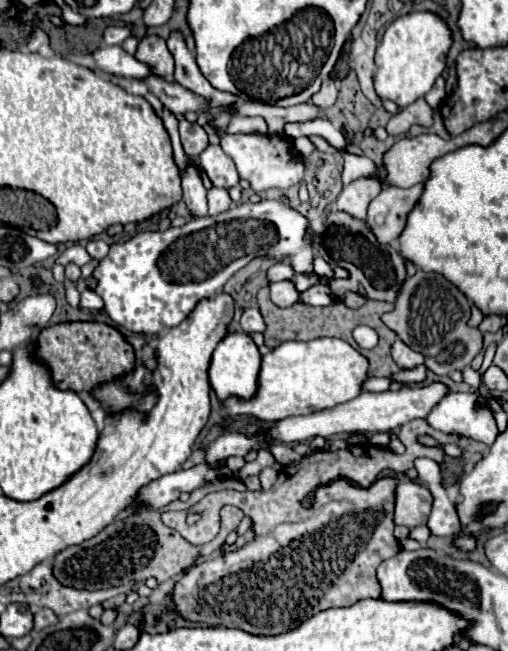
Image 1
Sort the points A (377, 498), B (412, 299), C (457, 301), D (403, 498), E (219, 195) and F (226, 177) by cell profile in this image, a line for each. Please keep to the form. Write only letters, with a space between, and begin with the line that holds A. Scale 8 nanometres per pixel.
A
B C
D
E
F

